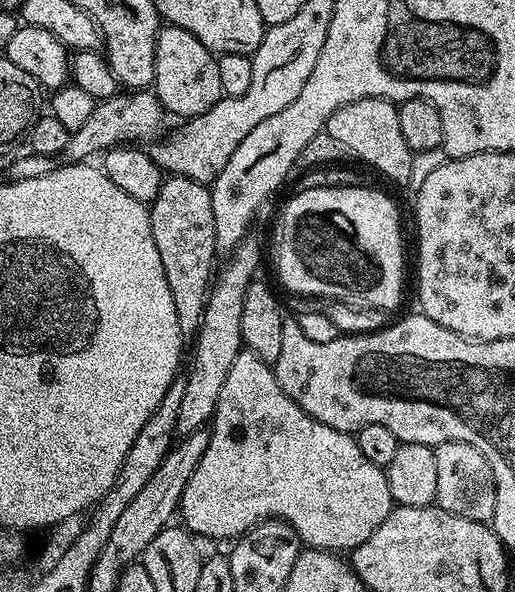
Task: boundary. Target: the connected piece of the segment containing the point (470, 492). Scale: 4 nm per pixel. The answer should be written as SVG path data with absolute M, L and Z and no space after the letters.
M448 441L436 446L435 472L437 473L437 500L435 504L451 515L459 515L472 521L492 522L497 506L497 484L491 471L491 463L475 447L462 441Z

